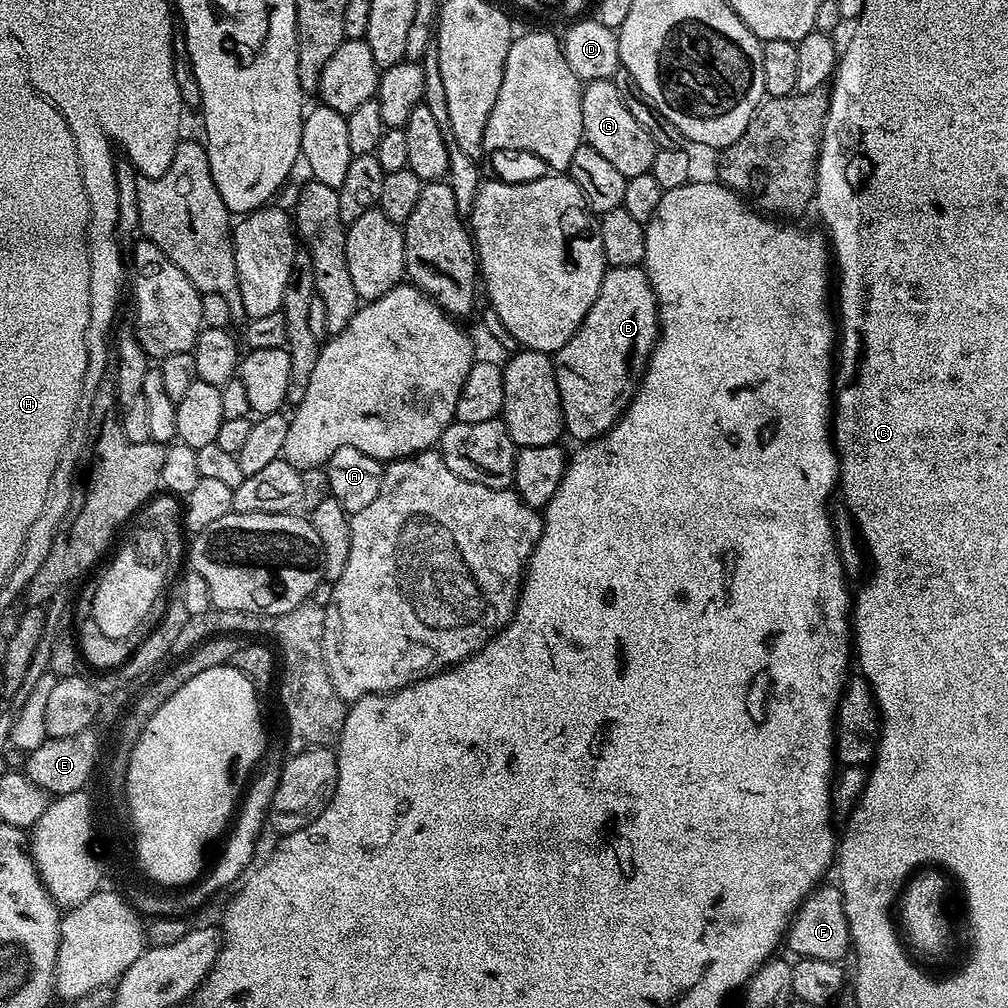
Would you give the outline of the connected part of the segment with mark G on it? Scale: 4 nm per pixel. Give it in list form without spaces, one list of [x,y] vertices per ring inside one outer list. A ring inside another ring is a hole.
[[[615,79],[590,80],[583,85],[581,94],[583,143],[598,150],[599,159],[609,164],[611,171],[618,171],[623,178],[646,174],[652,171],[657,146],[654,138],[626,110],[622,102],[620,84]]]

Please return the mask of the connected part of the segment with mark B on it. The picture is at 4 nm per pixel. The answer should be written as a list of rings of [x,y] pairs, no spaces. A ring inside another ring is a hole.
[[[625,262],[621,268],[609,267],[598,287],[597,297],[582,318],[575,334],[554,353],[553,368],[558,382],[559,402],[563,410],[564,431],[576,442],[596,440],[619,422],[620,416],[634,398],[636,387],[644,376],[656,337],[660,335],[660,307],[643,267]]]

